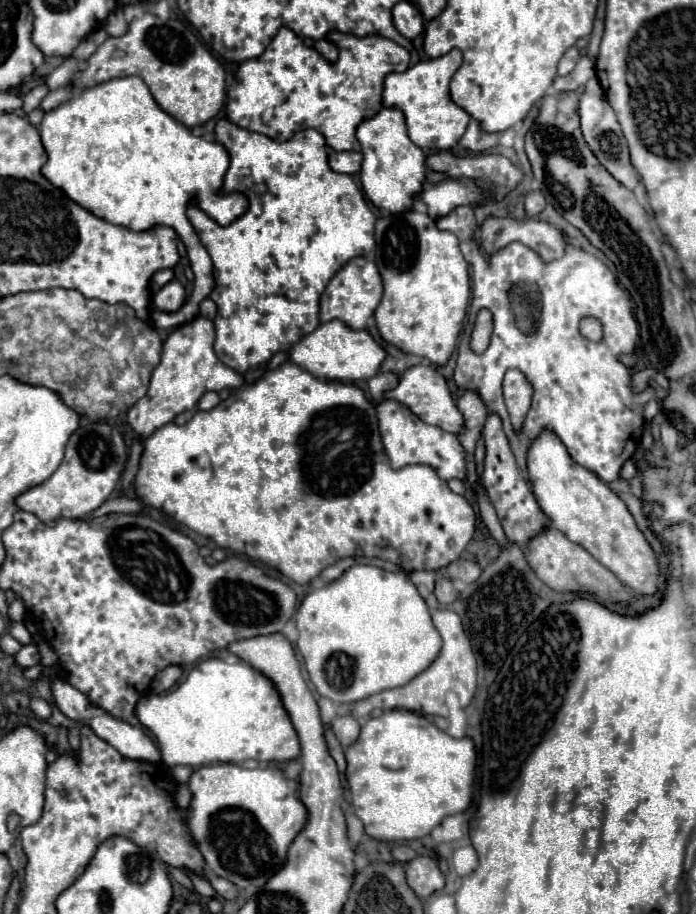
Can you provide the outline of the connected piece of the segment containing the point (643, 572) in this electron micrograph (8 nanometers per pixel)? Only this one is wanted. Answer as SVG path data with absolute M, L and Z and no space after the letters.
M542 431L528 451L528 481L532 483L534 495L554 529L582 545L636 595L656 595L658 559L626 503L592 471L572 461L566 447L550 431Z

